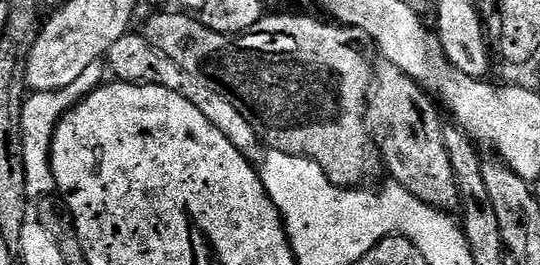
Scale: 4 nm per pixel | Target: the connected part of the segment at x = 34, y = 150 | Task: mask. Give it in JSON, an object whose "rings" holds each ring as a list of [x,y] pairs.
{"rings":[[[104,60],[91,63],[87,71],[71,87],[63,87],[59,91],[49,91],[47,93],[30,92],[25,98],[25,105],[21,108],[21,134],[23,135],[23,171],[26,175],[26,198],[40,199],[52,197],[57,193],[55,175],[51,171],[49,162],[49,152],[53,142],[53,132],[57,130],[57,124],[61,118],[83,101],[92,89],[99,88],[106,80],[107,65]]]}

